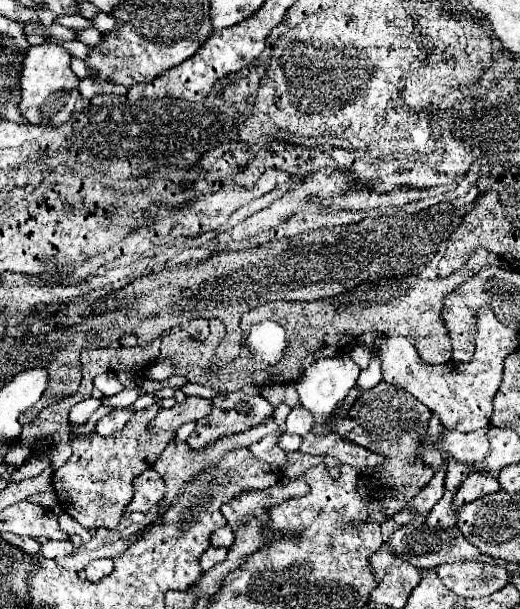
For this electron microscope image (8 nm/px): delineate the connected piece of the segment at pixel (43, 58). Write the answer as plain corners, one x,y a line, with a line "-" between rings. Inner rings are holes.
43,42
39,46
29,48
21,74
21,102
19,102
19,110
29,122
35,122
37,126
41,124
61,126
63,122
67,122
67,118
73,112
75,100
79,98
77,86
81,82
73,74
69,64
71,54
55,42

